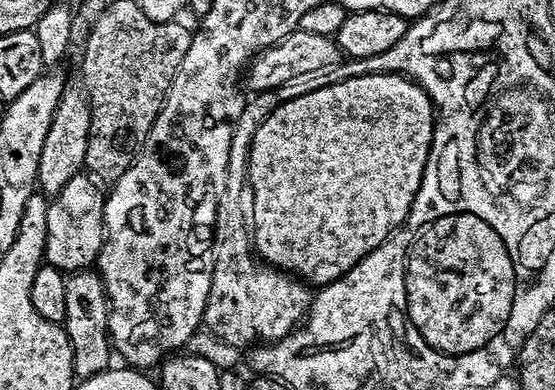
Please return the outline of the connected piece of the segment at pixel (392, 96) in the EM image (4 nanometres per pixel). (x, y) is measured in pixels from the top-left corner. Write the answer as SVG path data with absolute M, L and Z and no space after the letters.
M360 74L356 78L347 78L338 84L311 90L302 96L294 96L294 100L281 102L274 108L274 112L270 112L270 116L266 116L266 120L262 120L258 132L254 132L254 140L250 144L247 157L250 229L255 253L273 270L290 274L316 288L329 286L331 282L350 272L354 264L358 264L367 254L374 252L374 248L381 246L388 239L388 235L394 233L406 220L414 204L414 196L422 184L424 165L432 147L433 125L434 107L432 101L428 99L428 92L419 83L401 74Z

